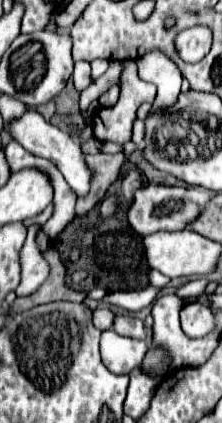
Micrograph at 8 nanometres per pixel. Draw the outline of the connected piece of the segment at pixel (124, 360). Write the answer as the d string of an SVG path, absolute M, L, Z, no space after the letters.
M113 330L101 333L101 360L113 374L129 374L141 364L141 360L152 348L152 330L144 341L126 338L115 334Z

